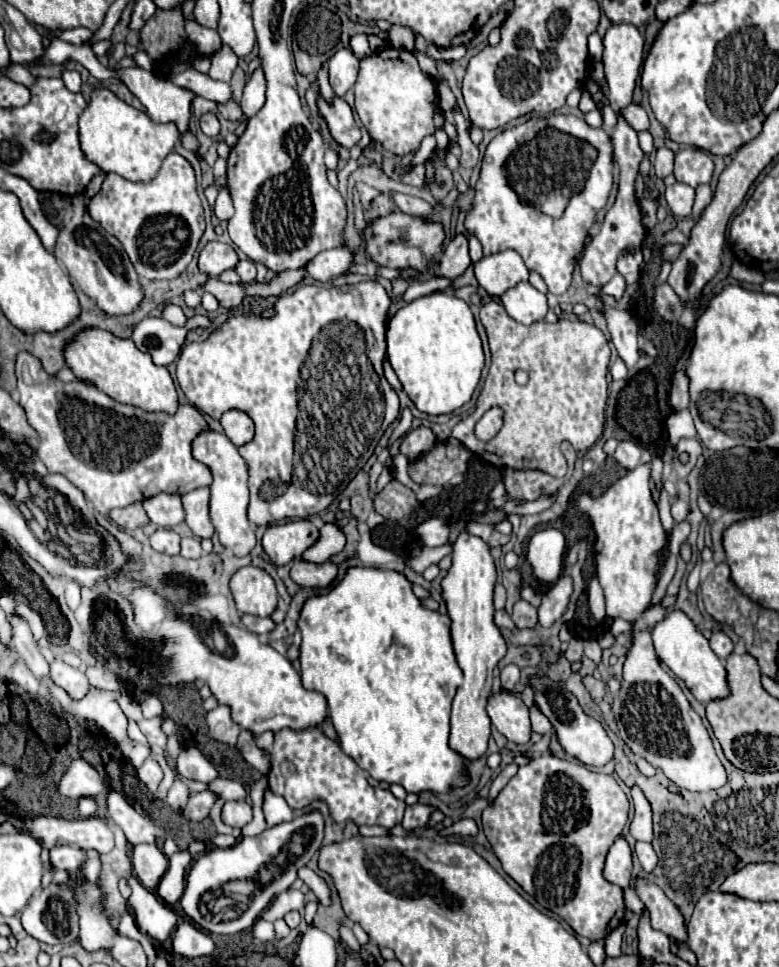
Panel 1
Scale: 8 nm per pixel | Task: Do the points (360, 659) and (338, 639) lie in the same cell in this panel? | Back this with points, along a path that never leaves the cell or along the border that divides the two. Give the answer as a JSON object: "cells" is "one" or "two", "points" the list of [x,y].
{"cells":"one","points":[[338,640]]}

